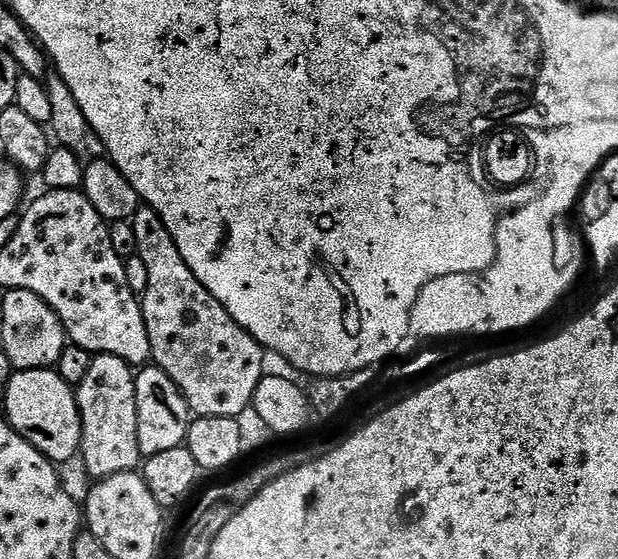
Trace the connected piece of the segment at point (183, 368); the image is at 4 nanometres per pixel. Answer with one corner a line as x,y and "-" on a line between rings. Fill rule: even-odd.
141,206
136,209
132,219
130,221
132,229
134,230
134,238
136,239
136,250
138,253
138,259
144,263
144,269
148,275
148,285
144,287
142,295
139,297
140,309
144,315
144,322
146,324
146,334
150,346
150,356
155,364
155,367
160,368
167,376
172,379
172,387
178,393
181,392
184,395
184,400
190,407
196,411
197,417
201,416
231,416
233,418
243,417
243,412
249,411
252,395
254,390
258,386
260,377
265,375
266,368
264,368
264,356
266,357
265,349
261,348
258,341
256,341
250,333
244,328
232,321
230,314
220,304
213,302
211,299
205,298
206,293
203,286
194,278
194,274
186,266
184,259
178,254
176,249
176,243
173,242
172,236
166,230
166,226
160,221
160,215
147,206

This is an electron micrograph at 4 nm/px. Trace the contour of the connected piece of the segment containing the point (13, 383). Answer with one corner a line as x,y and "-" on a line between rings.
35,368
25,372
13,371
8,377
8,383
3,389
4,412
7,423
13,432
19,432
29,444
39,450
44,457
53,462
68,460
80,450
80,410
76,407
76,393
73,385
67,384
60,377
59,371
52,368

